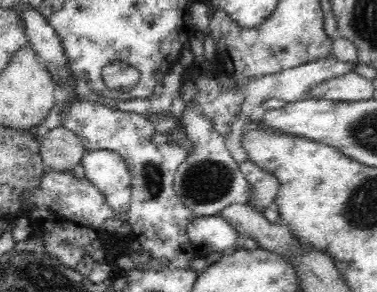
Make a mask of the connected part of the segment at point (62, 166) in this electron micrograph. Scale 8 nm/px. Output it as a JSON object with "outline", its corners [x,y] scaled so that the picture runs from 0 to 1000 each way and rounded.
{"outline":[[[162,432],[122,452],[106,490],[106,527],[119,579],[149,589],[196,582],[228,521],[220,479]]]}

